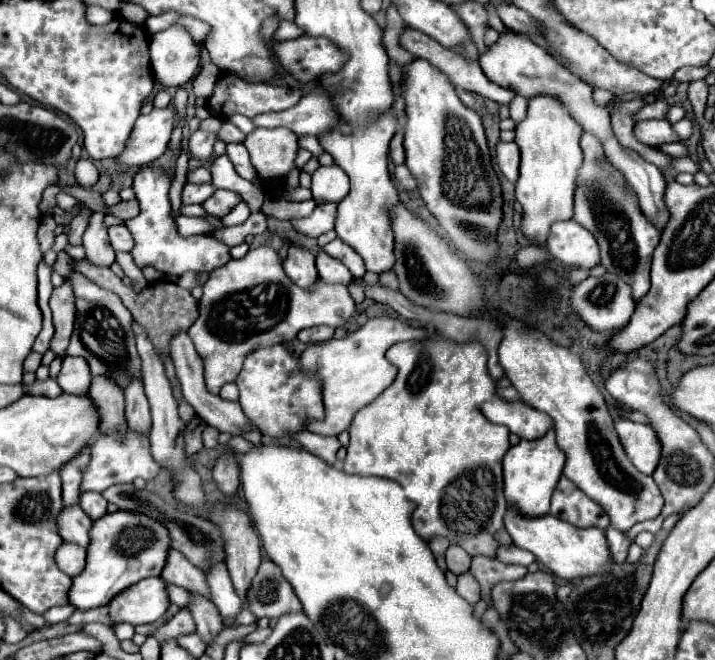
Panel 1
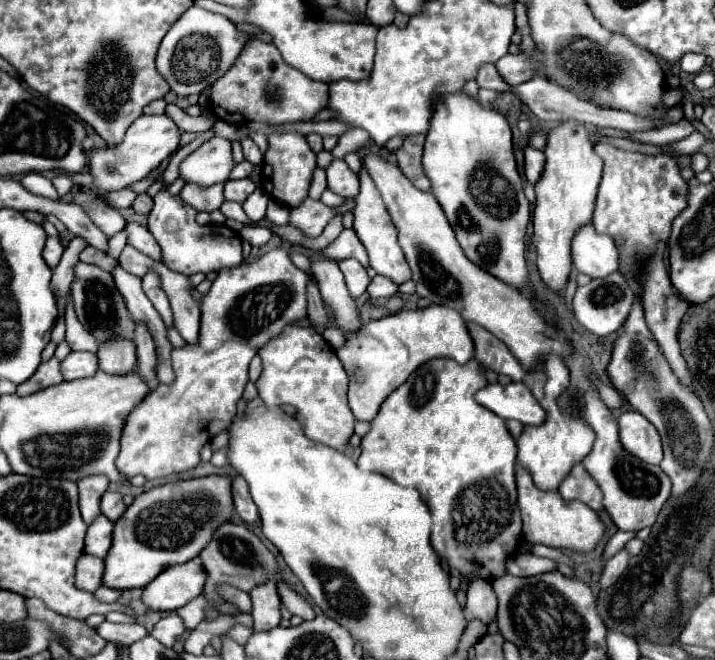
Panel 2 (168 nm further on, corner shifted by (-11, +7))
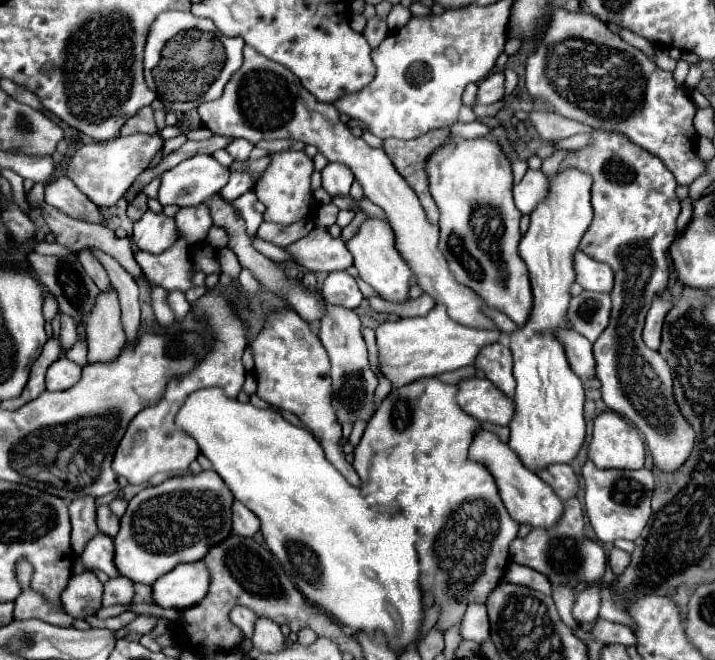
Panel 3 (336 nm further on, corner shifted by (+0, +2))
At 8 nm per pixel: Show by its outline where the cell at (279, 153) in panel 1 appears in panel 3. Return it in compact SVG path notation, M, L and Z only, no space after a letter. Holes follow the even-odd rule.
M284 150L270 154L270 164L262 172L262 178L256 182L254 192L258 200L266 206L264 220L278 222L278 224L292 224L300 218L308 218L312 210L312 196L310 196L310 174L314 170L312 160L304 152Z

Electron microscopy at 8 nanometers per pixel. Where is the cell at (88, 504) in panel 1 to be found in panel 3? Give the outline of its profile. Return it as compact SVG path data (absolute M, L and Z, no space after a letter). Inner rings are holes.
M98 506L98 528L100 528L100 532L104 532L104 534L108 534L108 536L112 536L114 538L114 534L118 532L118 528L120 528L120 520L118 520L118 516L110 510L110 506Z

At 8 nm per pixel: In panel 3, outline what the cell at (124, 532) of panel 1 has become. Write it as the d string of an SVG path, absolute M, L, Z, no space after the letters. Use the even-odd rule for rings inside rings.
M214 470L170 478L158 486L144 488L128 502L120 518L120 532L114 538L118 574L132 582L152 584L182 562L202 560L206 550L232 534L232 500L232 492Z

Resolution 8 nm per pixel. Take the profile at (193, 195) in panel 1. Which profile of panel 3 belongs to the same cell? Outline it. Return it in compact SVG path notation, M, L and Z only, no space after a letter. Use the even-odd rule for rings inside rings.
M200 204L200 206L180 208L178 214L176 214L176 224L178 224L180 236L186 238L190 244L204 240L206 234L208 234L208 228L212 226L210 206Z

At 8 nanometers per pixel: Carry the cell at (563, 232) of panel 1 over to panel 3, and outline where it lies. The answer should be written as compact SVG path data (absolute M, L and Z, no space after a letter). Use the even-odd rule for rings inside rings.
M576 250L576 254L574 254L574 272L576 272L576 282L584 290L594 290L594 292L612 290L614 274L612 274L610 266L590 258L582 250Z

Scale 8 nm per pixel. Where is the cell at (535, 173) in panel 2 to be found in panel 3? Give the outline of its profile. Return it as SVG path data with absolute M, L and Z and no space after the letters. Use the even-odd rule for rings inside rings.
M528 168L522 182L514 186L514 202L522 214L530 214L536 204L546 196L548 178L540 170Z

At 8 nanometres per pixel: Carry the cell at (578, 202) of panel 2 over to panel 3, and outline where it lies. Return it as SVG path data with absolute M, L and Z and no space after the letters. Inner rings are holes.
M566 168L550 178L548 194L546 198L534 208L530 214L530 228L520 240L520 258L526 262L530 272L530 284L534 292L534 308L532 318L528 324L518 328L510 334L510 350L514 354L514 378L516 378L516 392L514 392L514 404L516 414L510 422L510 442L508 446L520 456L524 466L538 472L548 468L550 464L568 464L576 458L578 450L584 444L586 438L586 426L584 426L584 390L582 380L572 372L564 346L552 336L552 332L560 326L564 326L568 302L570 302L570 284L574 282L574 268L572 268L572 254L578 250L578 242L584 236L584 230L588 230L592 220L592 206L590 206L590 186L592 176L584 174L576 168Z

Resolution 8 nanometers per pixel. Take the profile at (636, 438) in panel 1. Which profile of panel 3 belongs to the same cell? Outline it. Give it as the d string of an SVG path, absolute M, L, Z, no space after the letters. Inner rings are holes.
M608 410L594 420L588 458L598 468L644 468L646 444L636 426Z

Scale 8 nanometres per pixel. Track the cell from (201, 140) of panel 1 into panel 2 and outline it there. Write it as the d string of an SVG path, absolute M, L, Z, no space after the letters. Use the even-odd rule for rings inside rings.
M211 137L197 151L193 151L179 167L179 177L189 185L211 187L227 183L235 167L231 157L231 143L223 137Z

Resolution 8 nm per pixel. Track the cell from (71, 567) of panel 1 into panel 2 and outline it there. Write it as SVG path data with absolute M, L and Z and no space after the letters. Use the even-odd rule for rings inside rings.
M83 553L81 559L77 561L75 585L83 591L95 593L101 587L101 579L103 579L103 559Z

